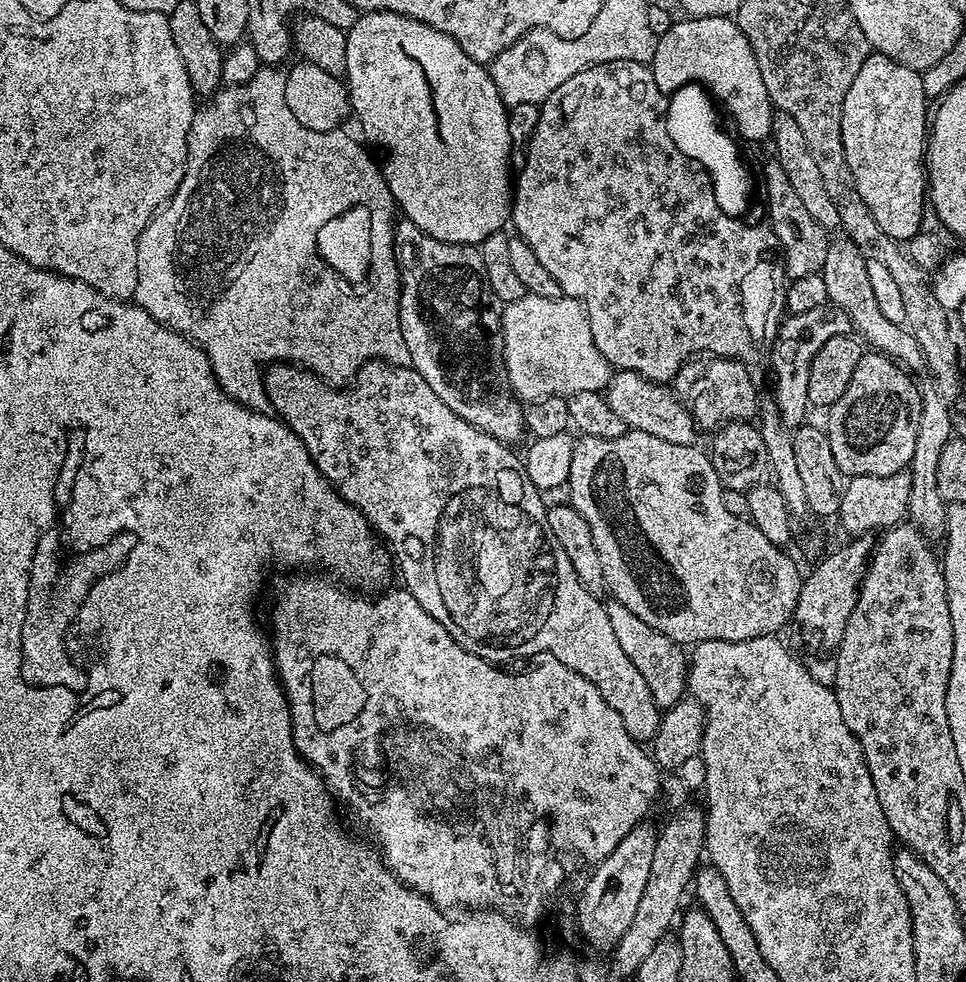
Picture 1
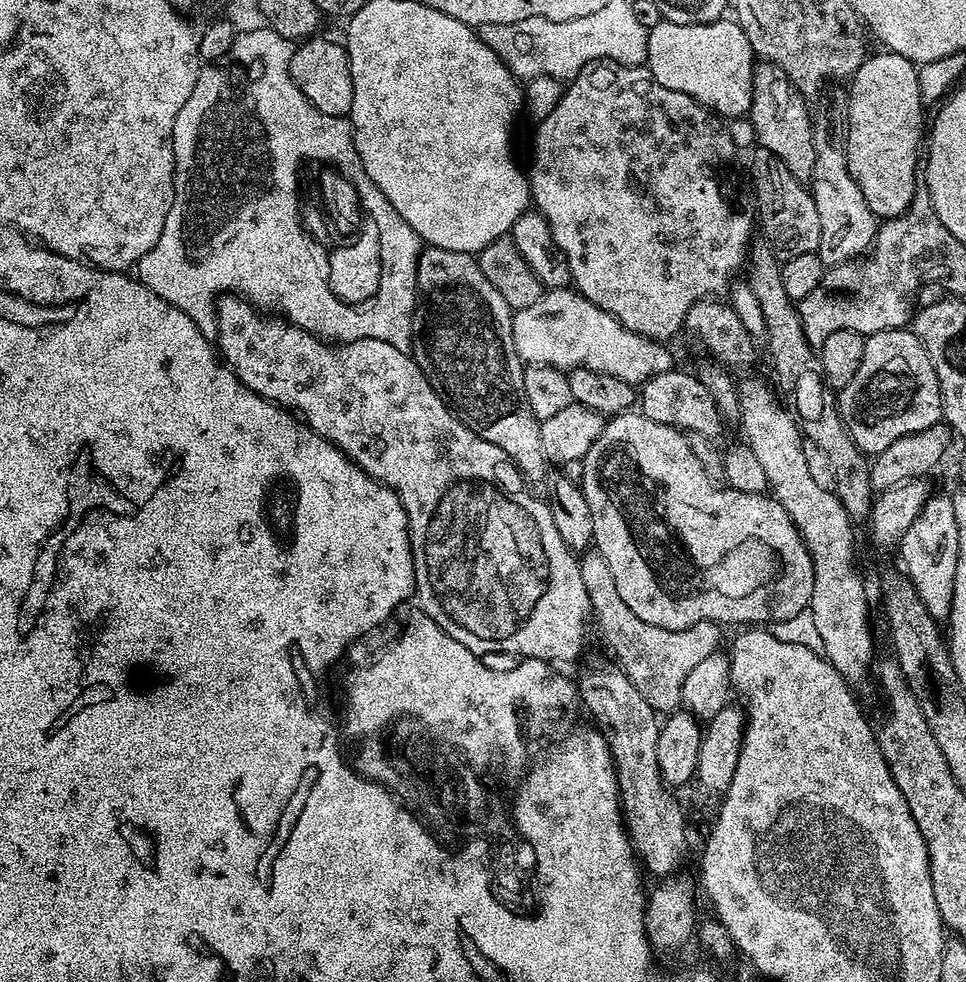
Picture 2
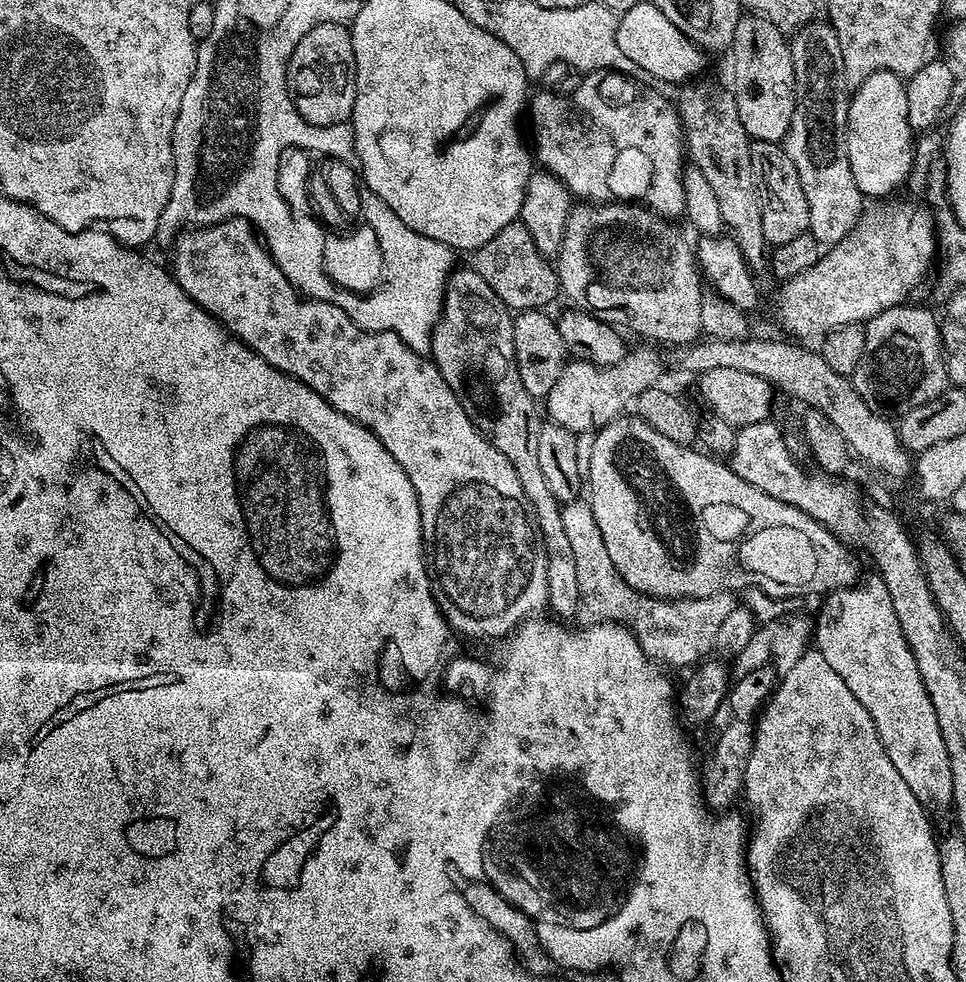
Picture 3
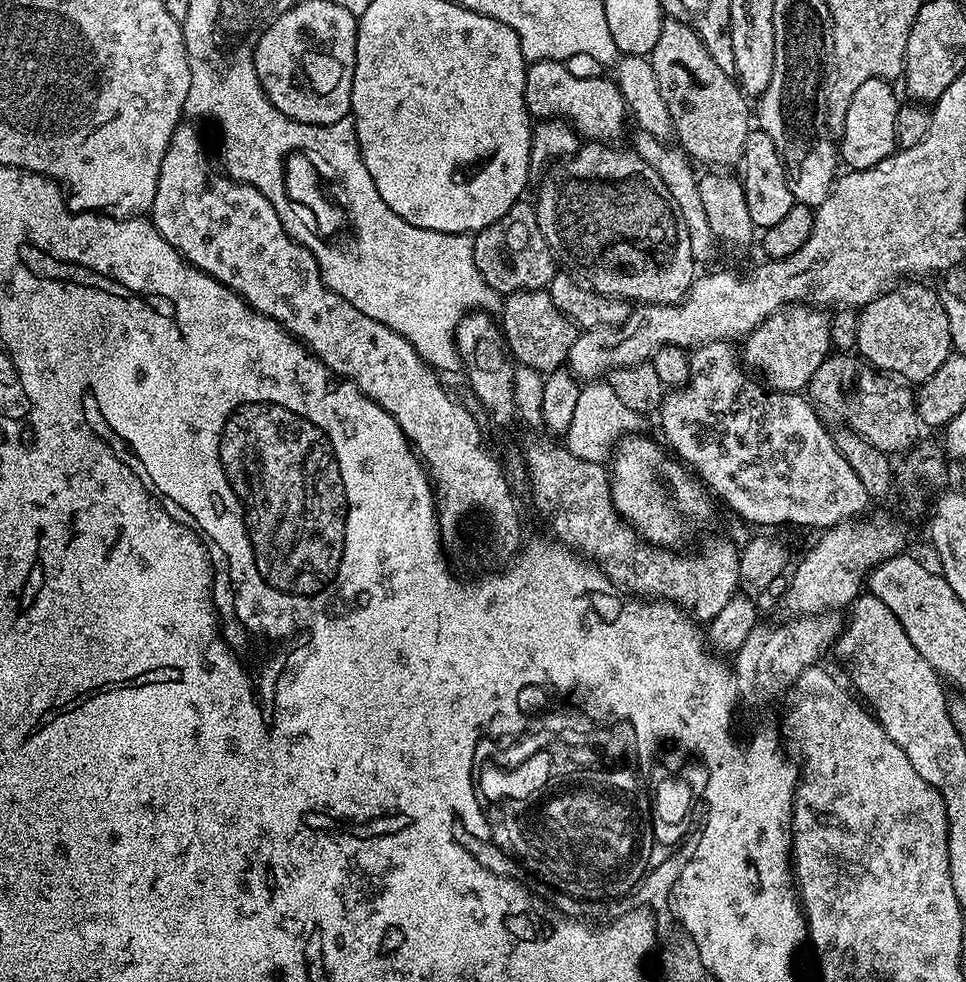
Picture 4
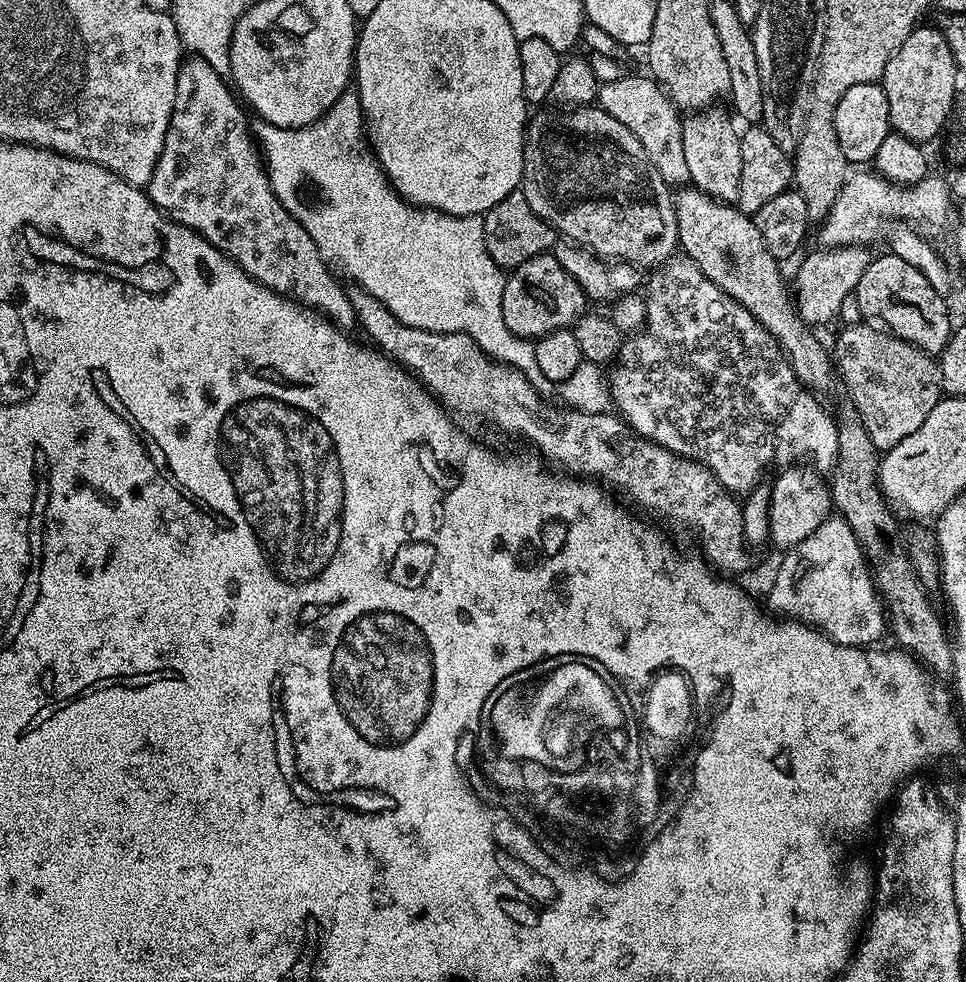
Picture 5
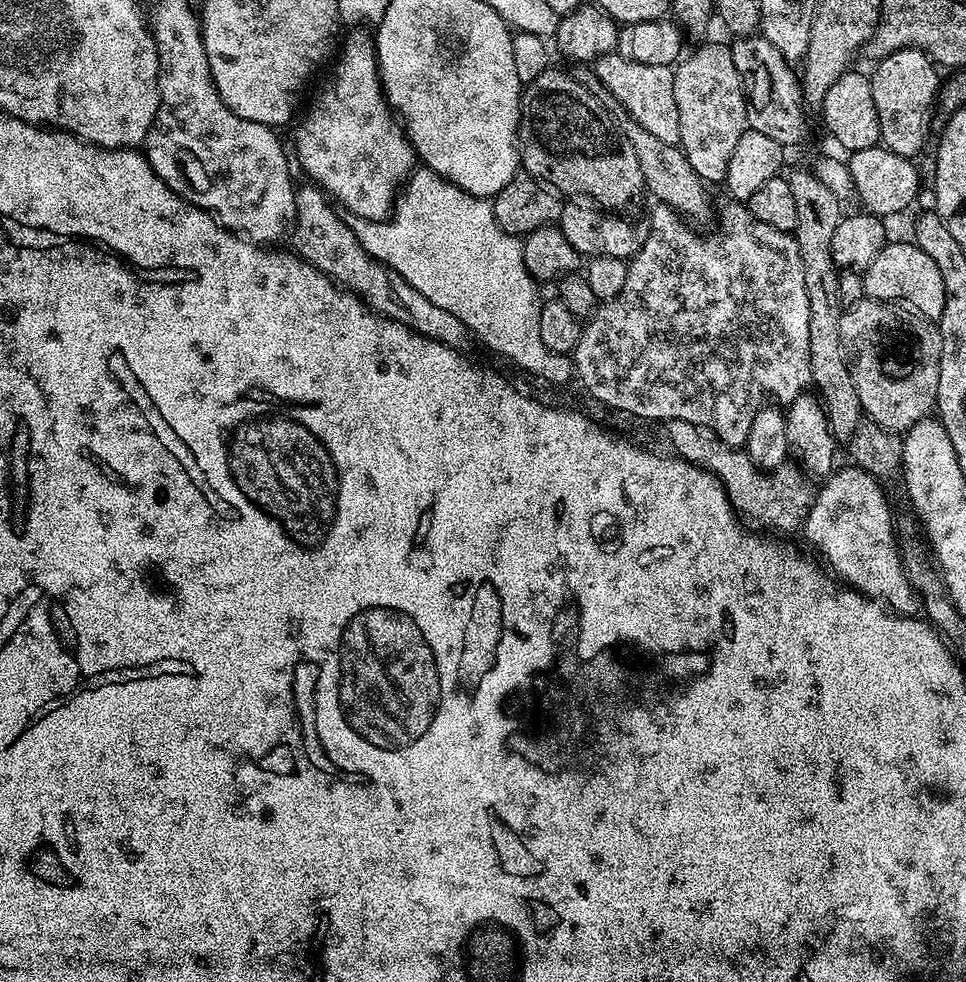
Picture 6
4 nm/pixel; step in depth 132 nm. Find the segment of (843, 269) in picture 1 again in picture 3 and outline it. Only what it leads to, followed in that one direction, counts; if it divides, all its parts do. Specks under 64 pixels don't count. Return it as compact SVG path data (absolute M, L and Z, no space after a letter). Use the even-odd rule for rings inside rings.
M827 22L805 24L791 37L790 58L794 62L796 105L782 147L790 162L794 162L798 178L802 181L802 191L806 193L806 202L810 206L808 231L818 238L822 246L831 246L850 234L856 217L862 211L862 197L854 182L854 174L850 174L850 96L844 82L842 46L838 46L838 34Z

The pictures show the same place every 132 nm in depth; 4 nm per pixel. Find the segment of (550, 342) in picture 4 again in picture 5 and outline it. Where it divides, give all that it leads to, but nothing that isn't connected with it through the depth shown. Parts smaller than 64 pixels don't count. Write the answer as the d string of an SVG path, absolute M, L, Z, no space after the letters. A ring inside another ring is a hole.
M552 252L538 254L522 262L522 266L511 269L502 290L502 314L506 326L520 339L533 342L551 332L571 329L584 315L589 304L578 282L574 282L574 278L562 270L562 262L558 262Z

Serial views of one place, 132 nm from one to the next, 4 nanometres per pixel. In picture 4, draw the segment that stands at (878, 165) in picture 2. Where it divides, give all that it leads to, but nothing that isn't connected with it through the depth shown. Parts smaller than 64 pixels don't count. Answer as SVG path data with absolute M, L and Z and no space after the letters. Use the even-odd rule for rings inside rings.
M871 80L854 90L854 98L850 98L850 110L846 110L844 134L838 140L838 156L848 163L849 169L869 168L897 151L894 134L894 118L898 107L896 92L887 80Z

